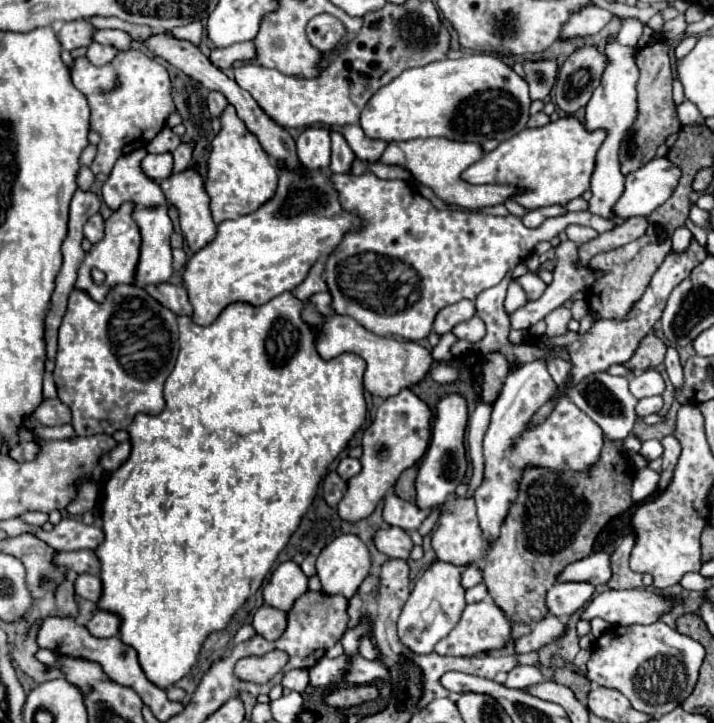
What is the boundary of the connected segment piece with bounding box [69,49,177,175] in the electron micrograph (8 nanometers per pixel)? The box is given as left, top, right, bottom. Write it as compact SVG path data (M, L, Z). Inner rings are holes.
M119 51L113 63L103 67L89 63L87 57L77 57L73 59L69 73L73 85L89 101L91 129L101 135L97 157L91 163L93 173L109 175L121 155L127 155L137 147L145 147L165 127L169 115L177 111L171 99L171 81L167 69L141 51ZM115 79L119 79L121 83L119 89L113 89Z

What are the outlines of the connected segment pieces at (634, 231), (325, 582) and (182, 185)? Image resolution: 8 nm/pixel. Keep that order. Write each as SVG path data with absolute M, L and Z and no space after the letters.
M629 217L625 219L621 225L617 225L611 231L599 233L599 237L595 237L589 243L579 245L579 259L583 265L589 265L591 257L601 253L601 251L609 251L609 249L617 249L621 245L627 245L631 241L635 241L637 237L641 237L647 229L647 217Z
M355 535L337 537L317 557L317 575L323 593L343 595L347 601L351 601L363 579L369 575L369 569L369 551Z
M187 167L185 171L181 173L175 173L171 175L169 179L161 181L161 189L167 197L167 201L177 209L179 213L179 223L181 223L181 231L183 231L183 237L189 245L189 249L195 253L199 251L201 247L205 247L213 237L215 237L215 231L217 231L217 225L213 223L211 219L211 209L209 209L209 193L205 189L205 183L203 183L203 175L199 173L197 167Z

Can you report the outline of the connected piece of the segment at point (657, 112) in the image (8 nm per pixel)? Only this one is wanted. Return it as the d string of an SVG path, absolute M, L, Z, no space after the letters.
M657 39L651 45L645 45L643 49L637 49L635 61L639 67L639 81L637 81L637 105L639 115L633 123L633 127L627 131L625 139L621 141L619 149L619 161L621 161L621 173L629 175L631 171L637 171L641 165L649 163L655 157L657 147L673 133L679 131L679 119L675 113L675 103L671 97L671 61L669 61L669 43L665 39Z

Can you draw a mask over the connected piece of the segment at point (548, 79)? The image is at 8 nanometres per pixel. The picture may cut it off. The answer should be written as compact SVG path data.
M539 59L539 61L523 61L523 71L525 79L529 83L529 93L531 99L545 99L555 81L557 81L557 61L555 59Z

